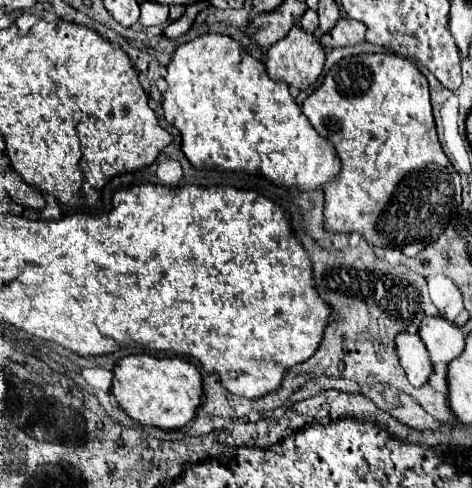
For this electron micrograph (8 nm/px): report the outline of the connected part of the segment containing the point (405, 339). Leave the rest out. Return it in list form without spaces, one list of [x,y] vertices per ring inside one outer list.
[[[419,333],[397,335],[397,353],[399,353],[401,365],[407,373],[409,383],[413,387],[425,385],[433,373],[433,363],[429,359],[429,353]]]

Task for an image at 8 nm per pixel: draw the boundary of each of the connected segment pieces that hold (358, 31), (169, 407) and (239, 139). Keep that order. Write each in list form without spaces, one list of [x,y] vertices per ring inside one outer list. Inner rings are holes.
[[[341,17],[337,25],[321,35],[321,45],[325,51],[331,51],[333,47],[345,47],[345,45],[357,45],[365,41],[365,25],[357,23],[355,19]]]
[[[149,353],[127,355],[115,363],[111,393],[119,407],[141,425],[159,429],[181,429],[193,417],[201,405],[203,377],[199,369],[181,357],[157,357]]]
[[[205,33],[179,45],[167,65],[167,91],[163,93],[163,111],[169,125],[177,127],[183,137],[183,153],[197,169],[221,167],[226,170],[261,173],[281,187],[313,191],[339,175],[339,159],[333,143],[319,137],[313,125],[293,101],[289,85],[273,81],[261,61],[253,59],[243,45],[229,35]]]

